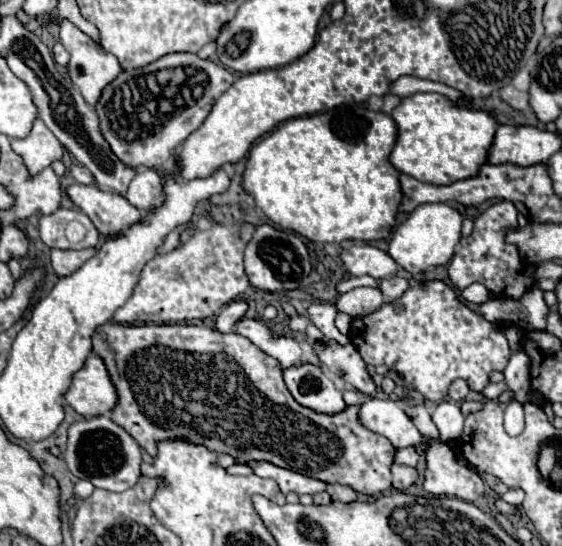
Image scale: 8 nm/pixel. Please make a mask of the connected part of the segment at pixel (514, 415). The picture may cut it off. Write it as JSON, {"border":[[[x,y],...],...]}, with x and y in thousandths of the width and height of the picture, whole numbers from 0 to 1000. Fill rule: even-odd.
{"border":[[[923,734],[902,738],[899,742],[899,789],[916,800],[916,797],[931,793],[931,778],[934,778],[931,738],[923,738]]]}

